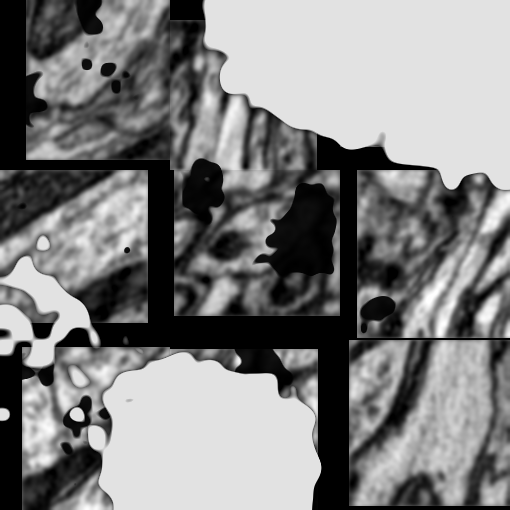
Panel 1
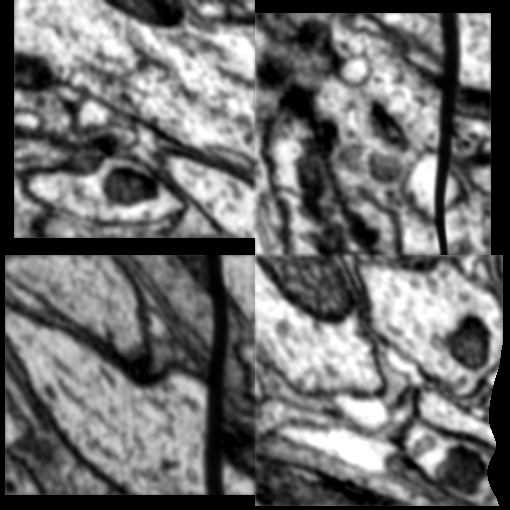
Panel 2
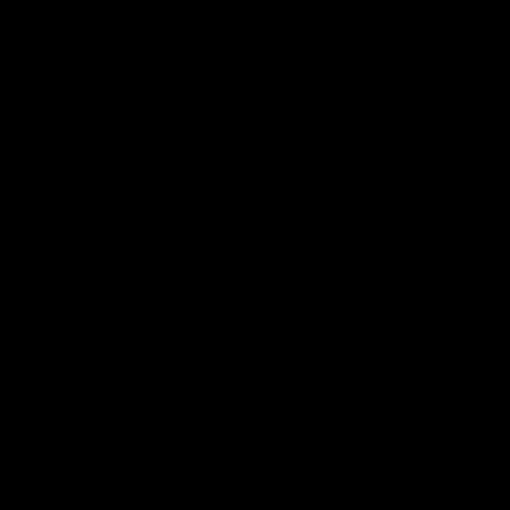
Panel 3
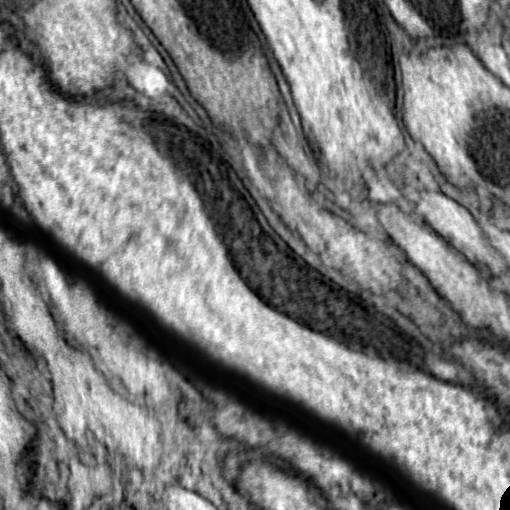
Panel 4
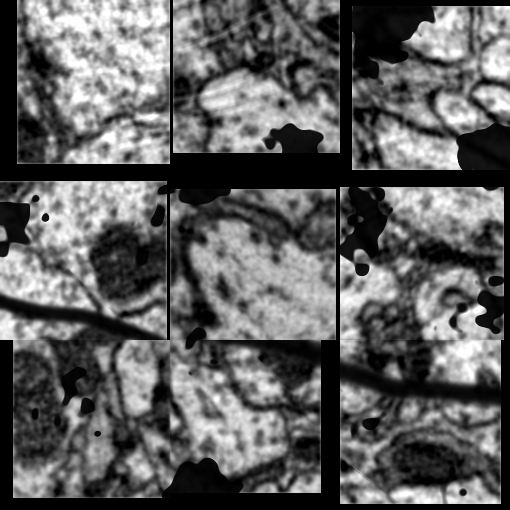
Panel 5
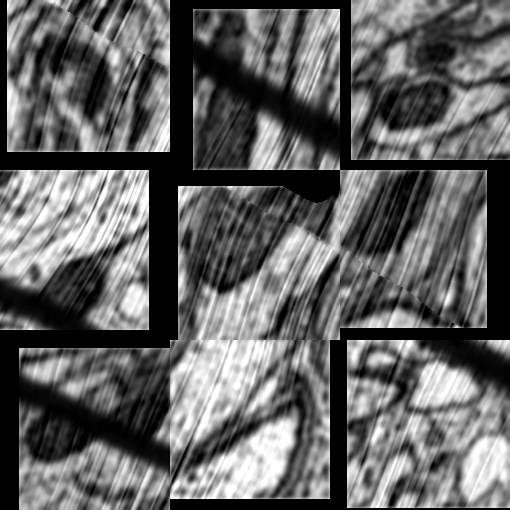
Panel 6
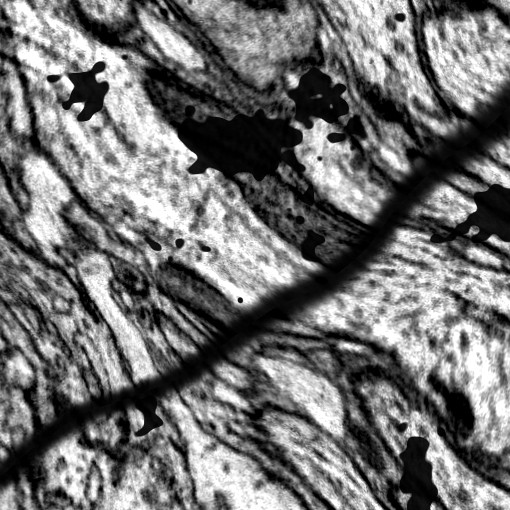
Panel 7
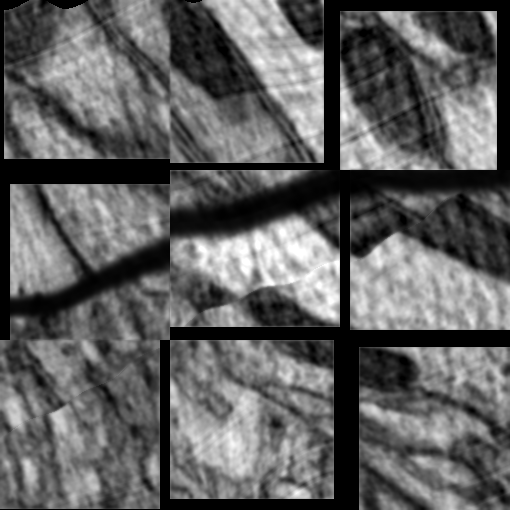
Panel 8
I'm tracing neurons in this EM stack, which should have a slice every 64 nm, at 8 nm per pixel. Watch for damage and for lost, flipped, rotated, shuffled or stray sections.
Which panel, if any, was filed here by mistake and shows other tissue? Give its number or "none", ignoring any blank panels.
5

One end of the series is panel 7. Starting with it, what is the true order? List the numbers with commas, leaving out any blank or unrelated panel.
7, 4, 8, 1, 2, 6

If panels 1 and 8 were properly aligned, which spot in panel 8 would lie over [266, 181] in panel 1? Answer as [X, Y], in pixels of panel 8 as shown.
[424, 433]

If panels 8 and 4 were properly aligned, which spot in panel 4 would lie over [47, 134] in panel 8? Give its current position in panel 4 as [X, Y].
[24, 100]

